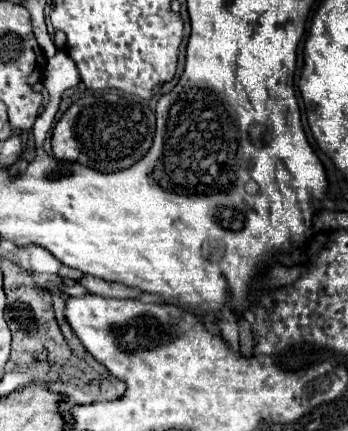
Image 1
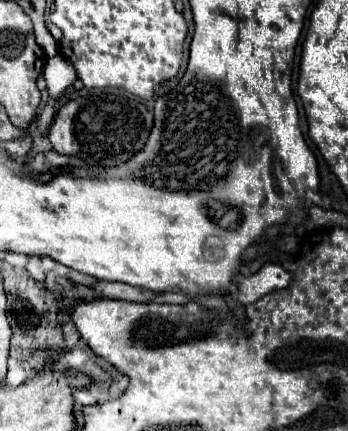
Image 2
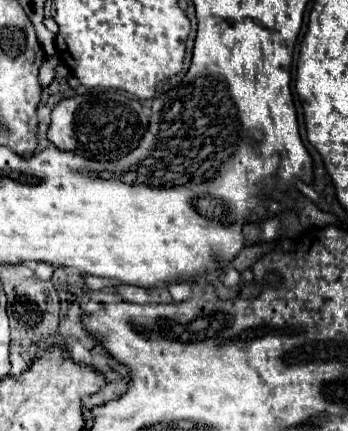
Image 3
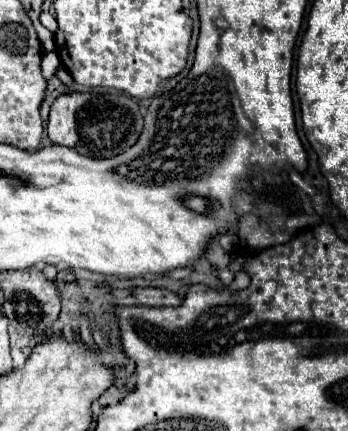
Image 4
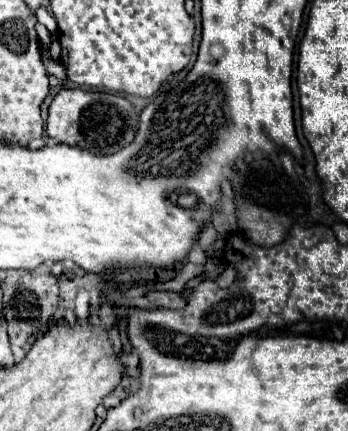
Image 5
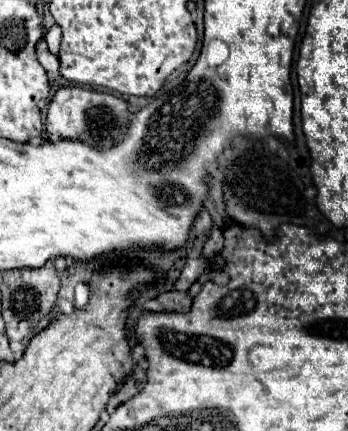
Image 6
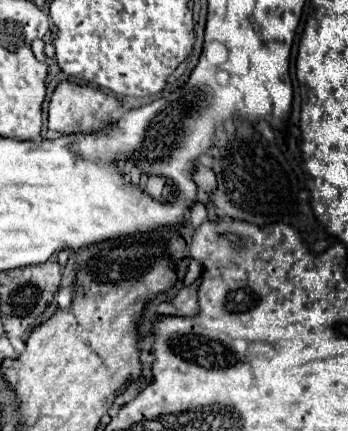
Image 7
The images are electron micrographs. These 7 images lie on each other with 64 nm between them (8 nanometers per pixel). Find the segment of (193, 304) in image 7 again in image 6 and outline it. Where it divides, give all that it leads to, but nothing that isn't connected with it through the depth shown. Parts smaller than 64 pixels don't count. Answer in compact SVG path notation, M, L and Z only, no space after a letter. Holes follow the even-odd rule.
M164 292L156 300L172 312L188 312L192 308L192 296L188 292Z

